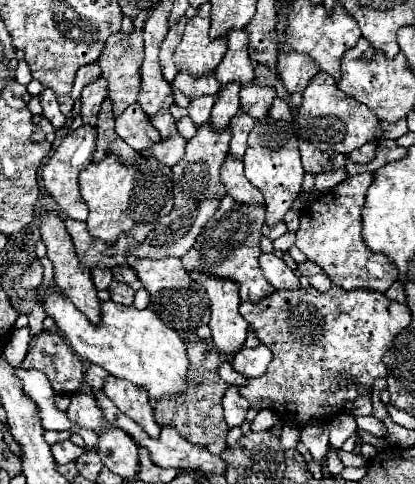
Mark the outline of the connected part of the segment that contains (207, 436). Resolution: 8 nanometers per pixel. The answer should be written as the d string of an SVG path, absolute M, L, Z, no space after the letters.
M202 340L186 342L186 352L190 360L190 366L186 370L186 390L178 394L178 398L160 398L158 402L154 402L154 418L158 426L170 426L178 430L188 442L206 446L210 454L222 454L226 450L226 436L230 430L222 416L222 394L228 384L220 378L218 368L230 358L226 354L218 354L214 346L208 346L208 342Z

